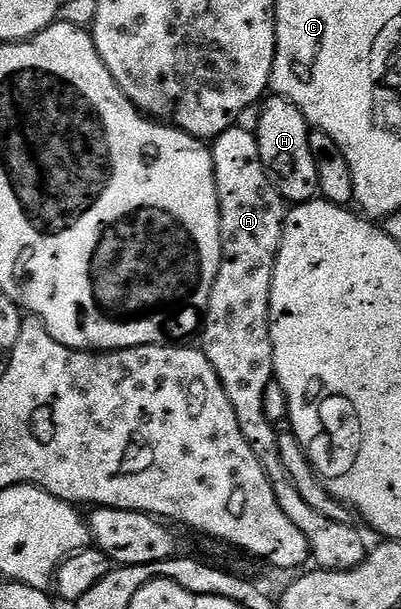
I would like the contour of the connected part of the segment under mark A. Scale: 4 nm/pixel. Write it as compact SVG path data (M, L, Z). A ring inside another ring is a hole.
M239 128L230 129L215 138L210 150L215 164L215 182L219 196L223 262L217 271L217 279L213 283L213 295L209 295L207 315L203 318L201 348L209 359L209 363L213 363L213 371L217 371L221 379L221 387L225 387L225 395L229 395L233 415L237 415L237 423L241 426L241 435L245 435L249 447L253 447L253 455L257 455L257 459L263 464L263 470L267 472L267 478L273 487L273 495L277 495L277 503L281 503L281 511L285 511L285 515L289 515L289 519L297 523L297 531L305 535L310 560L315 561L314 564L318 568L326 569L328 573L349 571L360 565L367 557L369 545L363 542L363 537L355 530L354 524L333 523L333 519L325 519L325 515L313 511L313 507L309 507L309 503L301 499L297 487L293 487L293 479L289 479L289 471L285 471L285 463L281 463L280 430L276 422L271 421L269 415L265 415L265 387L269 387L269 383L275 380L271 320L269 319L271 284L275 260L283 238L283 221L287 218L288 206L261 159L259 138L255 133Z

